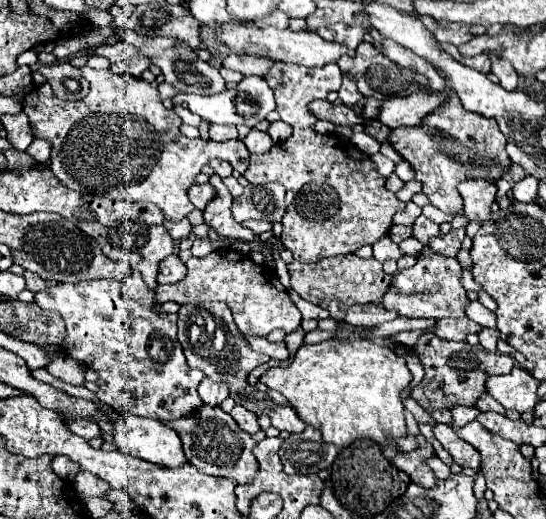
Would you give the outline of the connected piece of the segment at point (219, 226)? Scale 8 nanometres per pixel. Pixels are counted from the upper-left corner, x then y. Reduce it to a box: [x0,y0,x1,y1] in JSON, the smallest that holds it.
[204,176,256,242]

